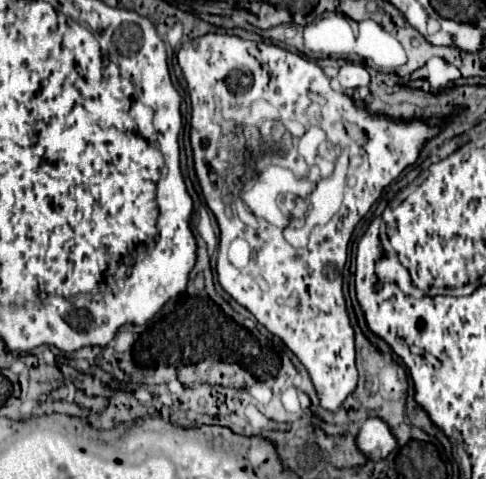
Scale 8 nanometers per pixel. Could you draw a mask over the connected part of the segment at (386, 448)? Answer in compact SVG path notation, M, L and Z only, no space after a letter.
M367 418L357 436L359 450L369 460L383 460L397 448L397 438L391 426L381 418Z

